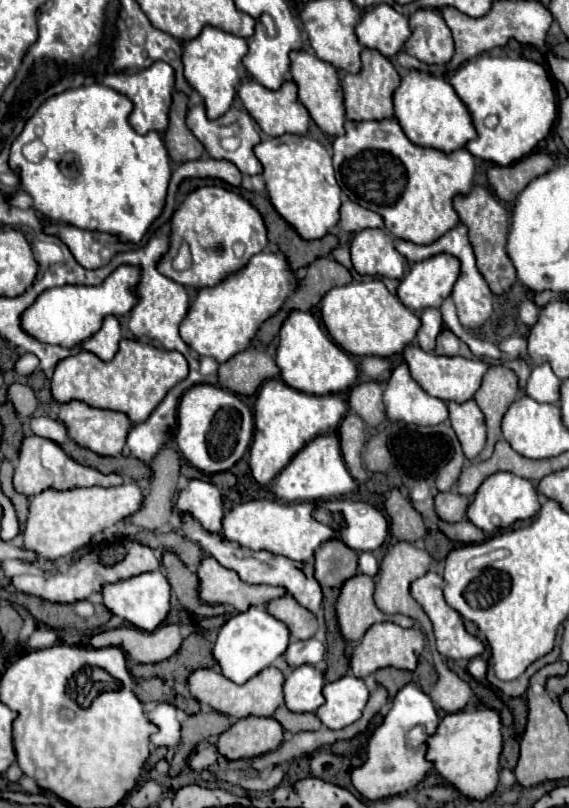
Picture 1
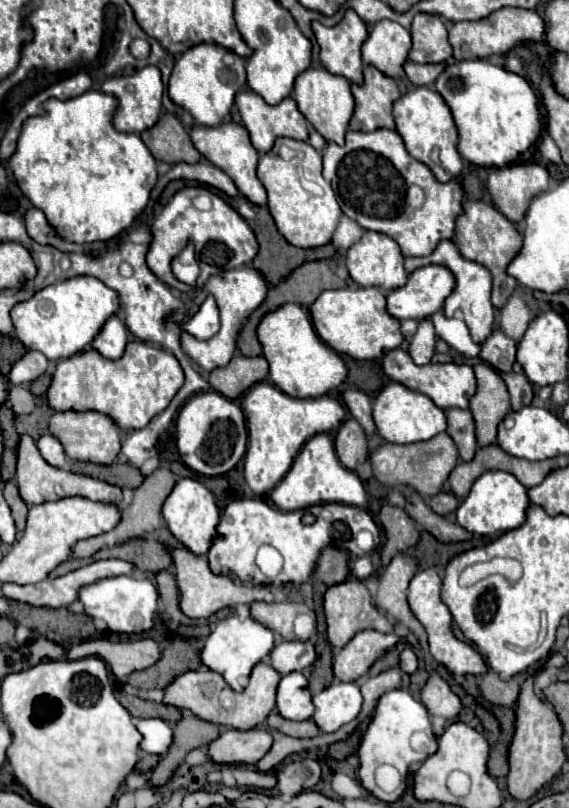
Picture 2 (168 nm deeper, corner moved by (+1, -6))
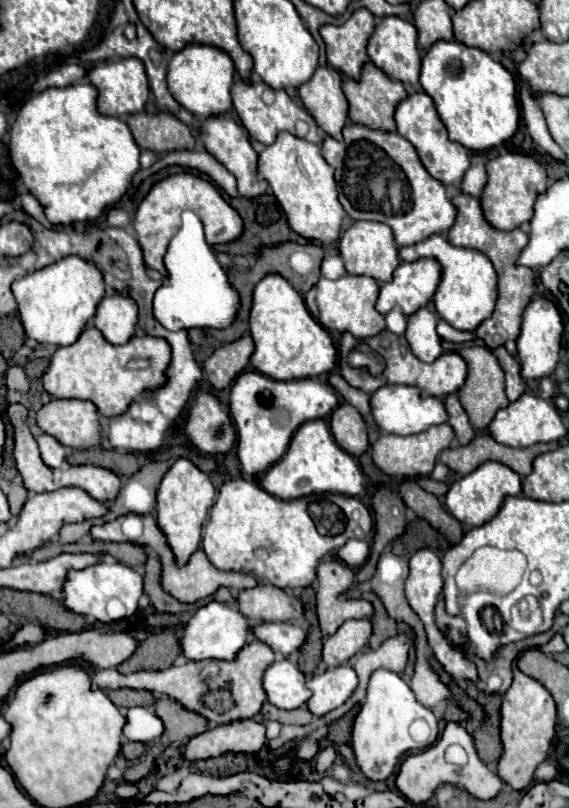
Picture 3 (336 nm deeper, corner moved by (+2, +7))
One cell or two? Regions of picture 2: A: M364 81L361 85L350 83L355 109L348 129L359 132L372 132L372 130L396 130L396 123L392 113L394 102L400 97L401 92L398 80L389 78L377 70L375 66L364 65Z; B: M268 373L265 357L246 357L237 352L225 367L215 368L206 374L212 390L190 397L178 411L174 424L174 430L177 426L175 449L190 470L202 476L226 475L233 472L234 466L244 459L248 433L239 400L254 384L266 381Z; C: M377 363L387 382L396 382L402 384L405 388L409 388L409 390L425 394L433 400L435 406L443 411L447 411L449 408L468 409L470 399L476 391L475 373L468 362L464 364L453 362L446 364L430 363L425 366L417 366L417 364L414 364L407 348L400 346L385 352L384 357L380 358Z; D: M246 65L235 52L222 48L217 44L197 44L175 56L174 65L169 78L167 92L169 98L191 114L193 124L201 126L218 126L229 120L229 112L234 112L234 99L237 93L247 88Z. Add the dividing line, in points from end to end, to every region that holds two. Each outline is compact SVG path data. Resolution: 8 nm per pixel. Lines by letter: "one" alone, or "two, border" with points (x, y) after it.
A: one
B: two, border (212, 390), (216, 390), (229, 399), (238, 402)
C: one
D: one

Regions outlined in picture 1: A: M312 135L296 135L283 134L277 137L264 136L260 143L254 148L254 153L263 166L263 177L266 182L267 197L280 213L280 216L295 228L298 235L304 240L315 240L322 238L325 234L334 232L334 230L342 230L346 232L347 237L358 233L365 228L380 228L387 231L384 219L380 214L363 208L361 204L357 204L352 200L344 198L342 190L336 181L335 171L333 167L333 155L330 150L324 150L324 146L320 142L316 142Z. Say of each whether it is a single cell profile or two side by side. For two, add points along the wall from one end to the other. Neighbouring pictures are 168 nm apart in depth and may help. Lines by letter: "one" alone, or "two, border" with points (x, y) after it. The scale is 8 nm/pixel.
A: two, border (344, 198), (338, 208), (339, 218), (336, 224), (337, 227)

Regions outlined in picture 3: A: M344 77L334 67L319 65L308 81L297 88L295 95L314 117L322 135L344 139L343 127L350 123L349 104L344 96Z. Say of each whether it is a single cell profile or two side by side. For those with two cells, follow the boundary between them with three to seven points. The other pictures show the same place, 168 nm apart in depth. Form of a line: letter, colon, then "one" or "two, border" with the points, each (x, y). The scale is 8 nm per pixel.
A: one

